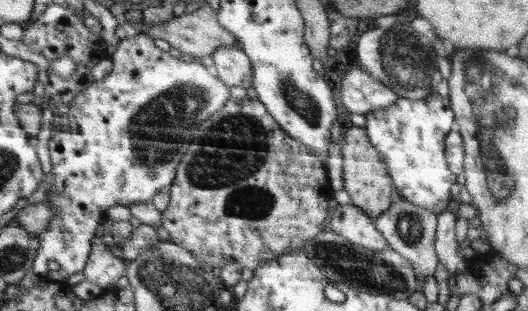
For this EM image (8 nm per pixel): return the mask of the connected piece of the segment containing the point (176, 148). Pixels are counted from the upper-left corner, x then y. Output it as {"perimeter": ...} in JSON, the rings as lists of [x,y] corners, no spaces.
{"perimeter":[[[141,32],[137,36],[120,40],[115,52],[109,57],[112,62],[111,72],[102,81],[93,81],[92,84],[86,86],[68,104],[69,112],[67,118],[69,118],[69,131],[53,133],[49,139],[49,154],[51,164],[53,165],[51,169],[53,181],[46,183],[46,186],[43,187],[43,194],[38,197],[38,200],[51,205],[56,210],[56,214],[54,214],[49,228],[45,232],[38,234],[40,248],[36,254],[35,264],[32,266],[31,272],[45,275],[48,272],[48,264],[51,261],[55,261],[61,270],[63,270],[63,273],[71,275],[75,274],[75,272],[81,272],[84,269],[85,262],[88,262],[87,256],[90,256],[92,252],[93,234],[95,234],[95,228],[97,228],[97,224],[101,220],[101,212],[105,212],[107,208],[117,206],[117,204],[127,207],[141,204],[143,200],[155,197],[161,189],[169,188],[176,180],[179,162],[183,160],[184,154],[188,152],[189,145],[195,140],[196,130],[199,129],[199,126],[205,120],[223,109],[224,105],[230,99],[229,90],[223,84],[223,80],[219,80],[218,76],[213,76],[211,72],[207,72],[207,68],[202,63],[177,60],[177,58],[169,56],[167,52],[163,52],[162,49],[156,47],[153,40],[154,38]]]}

